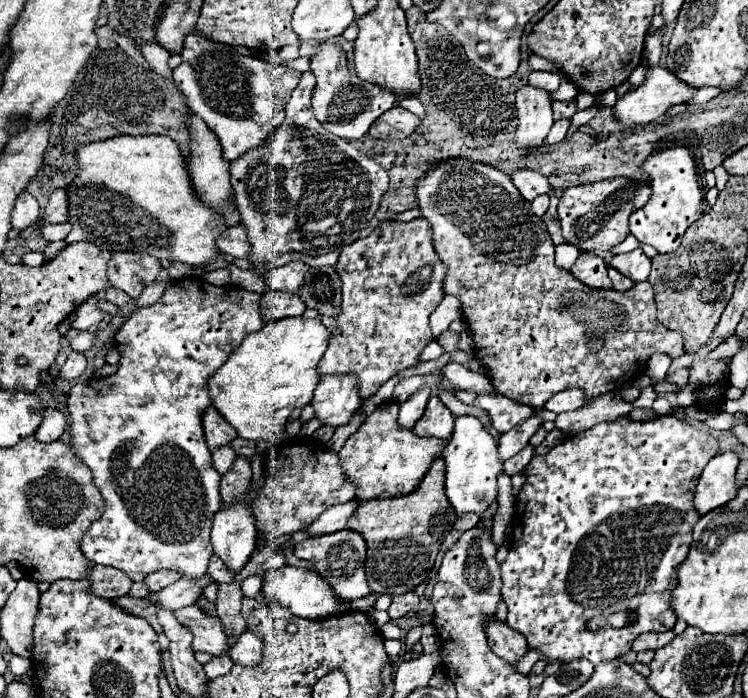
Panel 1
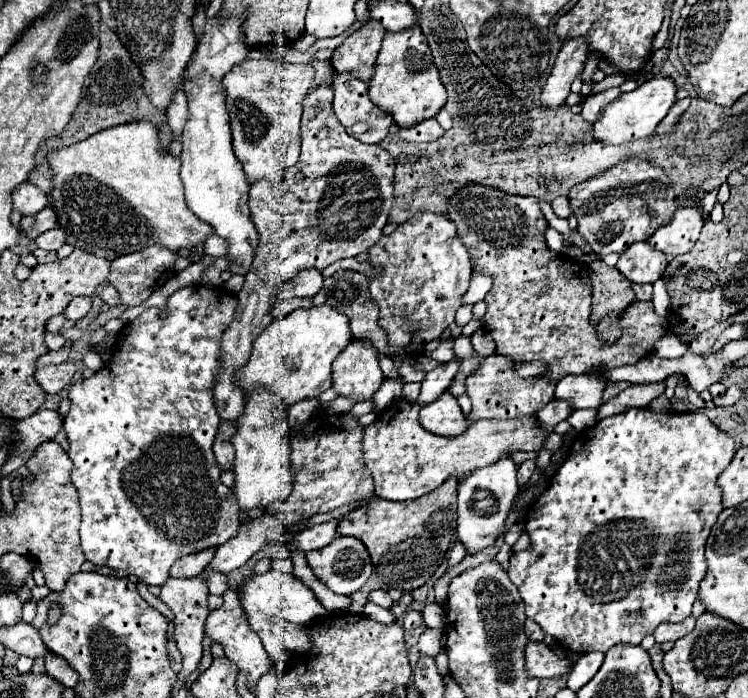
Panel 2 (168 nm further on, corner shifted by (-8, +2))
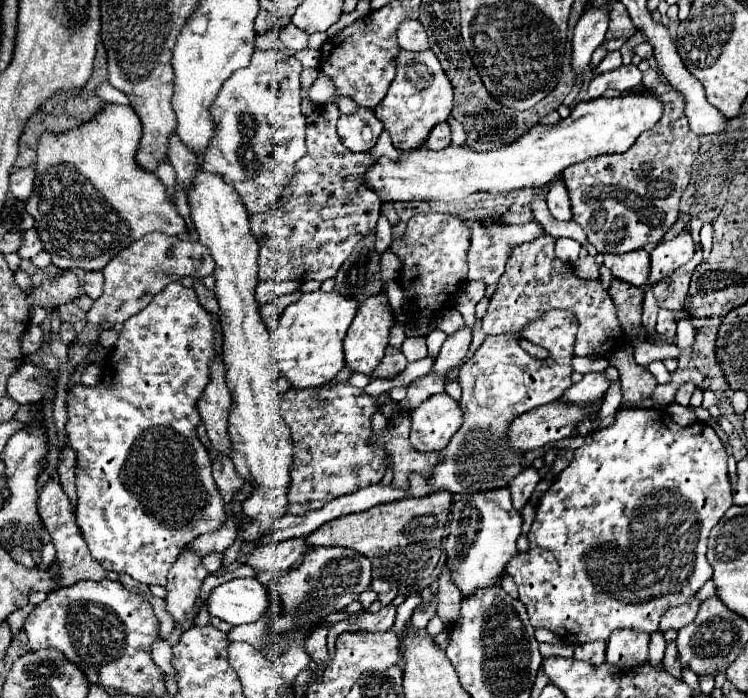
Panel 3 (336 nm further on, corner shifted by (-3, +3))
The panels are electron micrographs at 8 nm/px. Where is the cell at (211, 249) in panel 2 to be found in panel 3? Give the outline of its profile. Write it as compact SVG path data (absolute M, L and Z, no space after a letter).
M150 233L130 247L122 249L104 269L104 295L96 299L94 307L86 313L88 323L124 323L138 311L142 311L154 295L158 295L170 281L180 281L182 275L206 277L214 271L214 259L210 251L198 241L182 241L178 237Z

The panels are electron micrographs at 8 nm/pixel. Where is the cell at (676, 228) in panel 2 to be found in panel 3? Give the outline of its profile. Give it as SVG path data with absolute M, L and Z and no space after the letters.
M682 231L670 241L660 241L650 253L650 281L654 285L662 277L670 275L676 267L688 263L694 255L694 241L688 231Z

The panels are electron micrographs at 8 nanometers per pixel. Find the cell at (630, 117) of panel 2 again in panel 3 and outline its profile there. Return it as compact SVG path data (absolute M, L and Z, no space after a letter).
M630 93L612 99L594 99L578 103L570 117L556 125L536 125L512 145L492 151L470 151L464 147L446 147L430 151L426 147L404 153L398 161L378 157L366 171L366 183L382 201L460 201L476 191L508 193L514 189L540 187L558 177L566 167L604 153L624 153L636 137L652 129L662 117L662 101L656 93Z

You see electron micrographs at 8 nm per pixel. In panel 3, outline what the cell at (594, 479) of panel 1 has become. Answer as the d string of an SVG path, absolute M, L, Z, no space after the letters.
M618 409L614 415L614 423L610 427L588 433L584 437L584 445L574 449L574 459L570 461L570 465L556 477L550 489L542 495L540 505L536 507L534 523L528 531L530 549L524 553L518 553L506 565L506 571L512 575L518 587L520 601L528 609L532 627L548 629L570 645L582 645L586 641L608 641L614 629L638 629L638 631L654 633L658 629L658 623L664 611L684 605L712 577L712 567L706 561L708 535L710 535L710 529L726 513L726 509L732 507L732 487L728 481L726 459L728 459L728 453L720 437L714 433L710 425L696 421L692 425L682 427L676 421L672 421L666 411L660 411L660 409Z

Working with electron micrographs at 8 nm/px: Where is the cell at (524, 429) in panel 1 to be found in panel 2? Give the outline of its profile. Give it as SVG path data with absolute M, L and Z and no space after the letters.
M551 400L543 410L537 412L537 418L545 430L553 430L559 422L567 420L571 412L573 412L573 406L567 400Z

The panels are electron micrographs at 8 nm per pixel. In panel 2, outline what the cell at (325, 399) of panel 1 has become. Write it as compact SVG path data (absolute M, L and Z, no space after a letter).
M353 338L333 362L333 388L339 396L349 396L357 402L371 398L383 384L379 354L365 338Z

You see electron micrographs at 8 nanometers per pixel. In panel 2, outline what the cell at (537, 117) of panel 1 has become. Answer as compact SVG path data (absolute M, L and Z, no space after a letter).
M571 38L563 44L555 68L551 72L551 78L547 80L543 92L541 92L541 104L545 108L559 108L565 98L571 92L571 84L577 76L583 74L587 56L589 56L589 46L587 38Z

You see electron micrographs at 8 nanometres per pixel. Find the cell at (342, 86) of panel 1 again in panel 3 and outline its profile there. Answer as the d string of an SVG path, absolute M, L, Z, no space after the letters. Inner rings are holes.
M358 107L356 113L338 117L338 135L340 135L342 143L354 153L370 151L376 145L382 131L384 131L384 125L382 125L382 121L376 119L372 109ZM366 132L370 133L370 141L365 140L364 133Z

